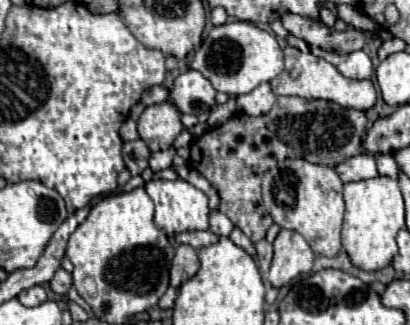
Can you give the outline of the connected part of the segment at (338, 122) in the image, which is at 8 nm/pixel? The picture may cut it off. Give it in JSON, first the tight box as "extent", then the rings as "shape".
{"extent":[189,96,367,242],"shape":[[[279,96],[267,116],[251,118],[237,114],[225,124],[207,130],[191,144],[189,166],[199,170],[219,192],[219,210],[239,226],[251,242],[265,238],[273,218],[261,202],[261,174],[281,158],[299,150],[299,158],[337,166],[361,152],[361,140],[367,130],[367,116],[361,110],[349,110],[327,100],[307,100],[299,96]]]}

